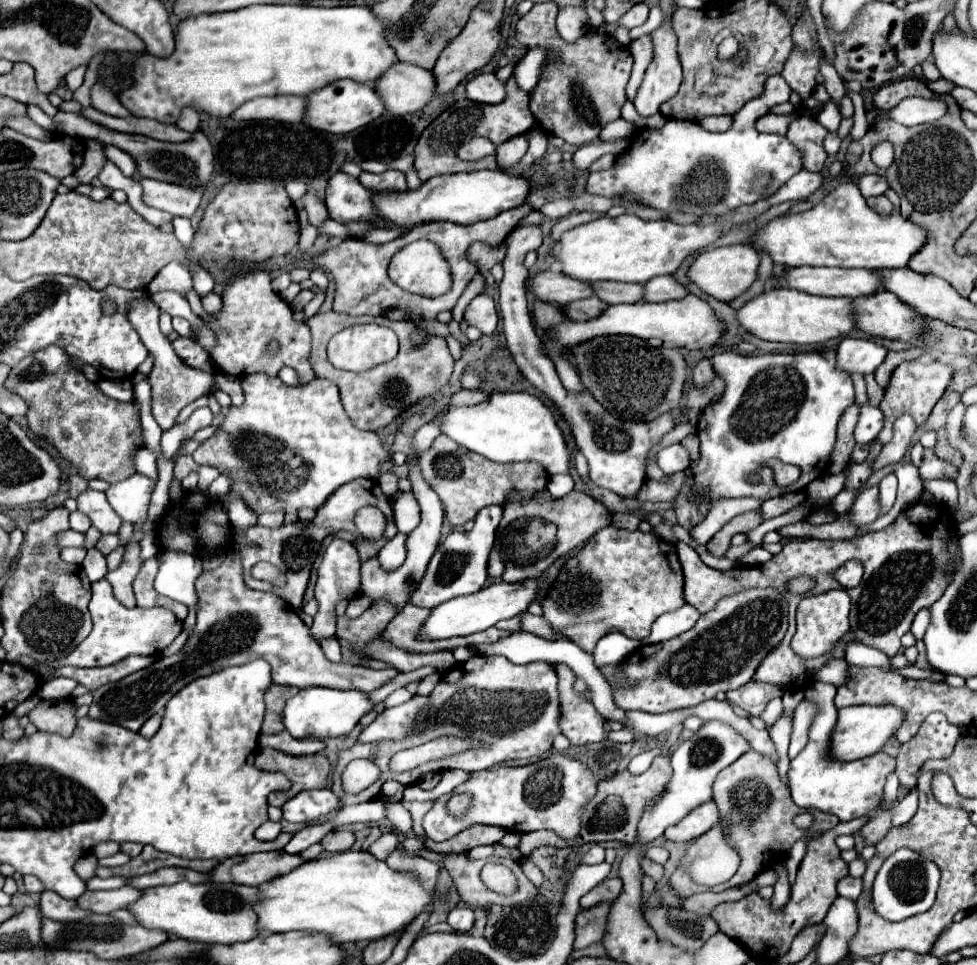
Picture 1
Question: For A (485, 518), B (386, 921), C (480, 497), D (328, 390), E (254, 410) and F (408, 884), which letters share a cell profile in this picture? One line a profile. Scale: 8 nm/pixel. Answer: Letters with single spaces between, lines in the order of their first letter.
A
B F
C
D E

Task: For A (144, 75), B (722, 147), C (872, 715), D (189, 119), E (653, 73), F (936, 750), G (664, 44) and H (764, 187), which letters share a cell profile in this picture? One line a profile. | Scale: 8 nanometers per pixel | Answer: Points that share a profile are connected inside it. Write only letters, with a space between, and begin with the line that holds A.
A
B H
C
D
E G
F

